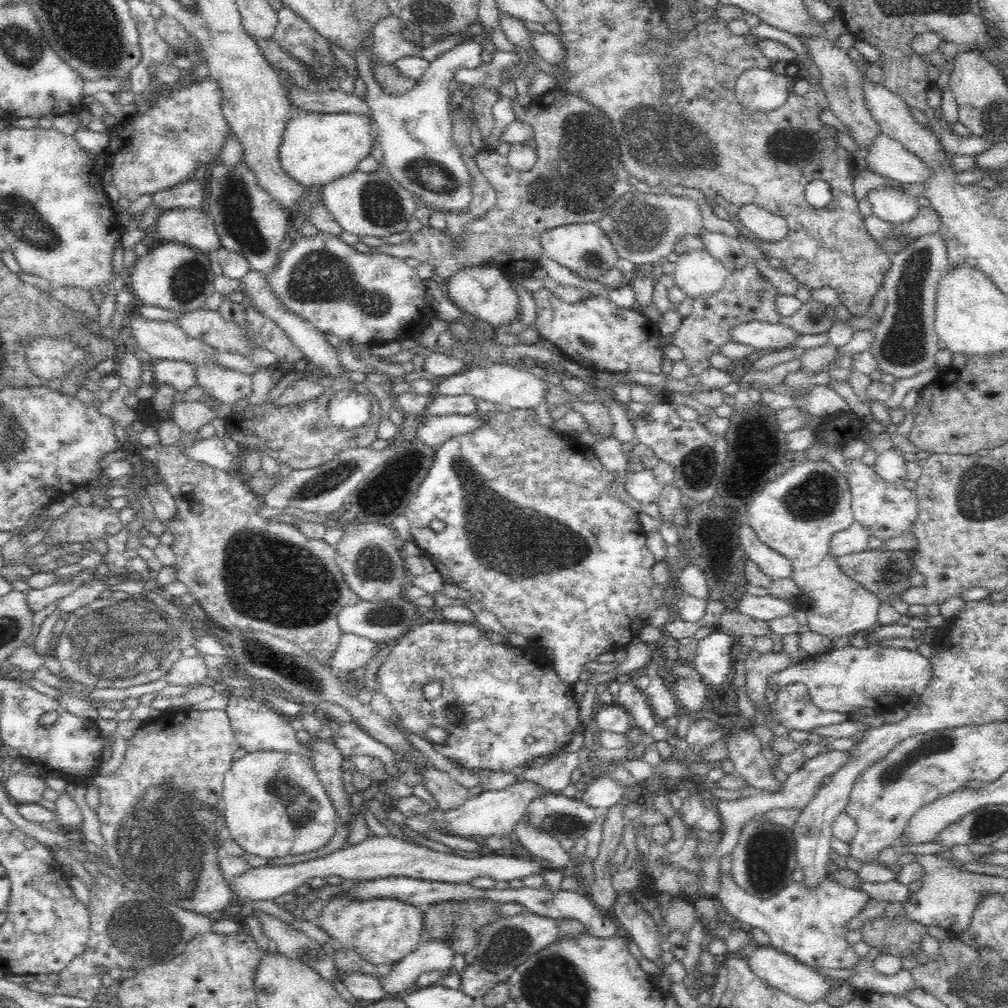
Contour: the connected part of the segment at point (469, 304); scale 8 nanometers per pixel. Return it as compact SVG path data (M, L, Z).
M470 267L458 271L443 284L448 300L473 319L488 322L494 327L510 324L520 316L520 302L510 280L498 267Z

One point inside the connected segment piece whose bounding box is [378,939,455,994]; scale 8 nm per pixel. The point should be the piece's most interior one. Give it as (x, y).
(431, 955)

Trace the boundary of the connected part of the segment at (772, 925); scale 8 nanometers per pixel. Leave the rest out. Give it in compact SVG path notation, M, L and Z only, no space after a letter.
M721 872L719 889L711 897L718 899L728 914L744 923L745 928L759 928L768 934L769 947L798 959L800 963L838 970L850 969L860 959L847 942L847 923L871 900L871 896L860 889L846 888L826 876L815 889L792 880L772 898L757 898L738 886L733 875Z

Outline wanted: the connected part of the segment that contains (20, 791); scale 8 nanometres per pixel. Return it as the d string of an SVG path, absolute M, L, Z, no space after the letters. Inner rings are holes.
M23 770L10 773L4 782L8 798L16 804L44 803L42 792L45 788L44 778L30 776Z

